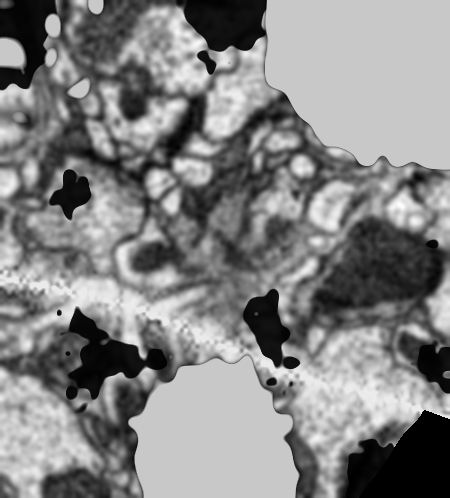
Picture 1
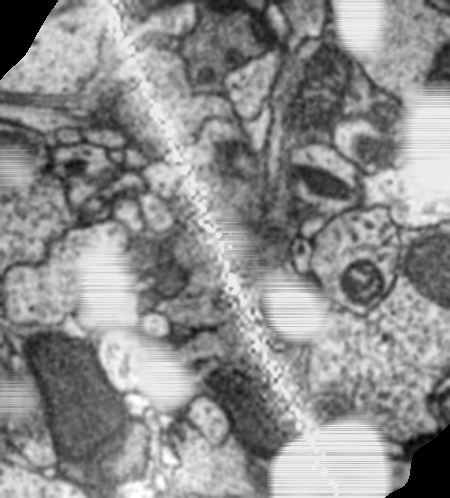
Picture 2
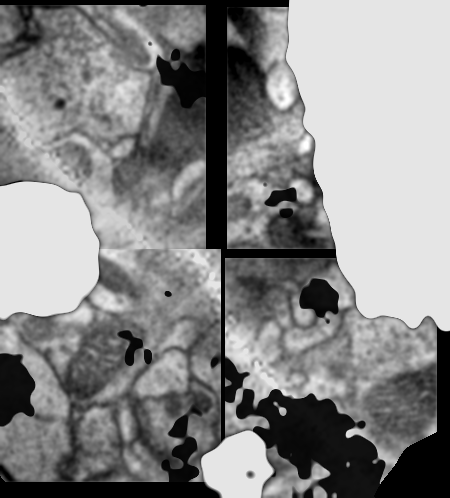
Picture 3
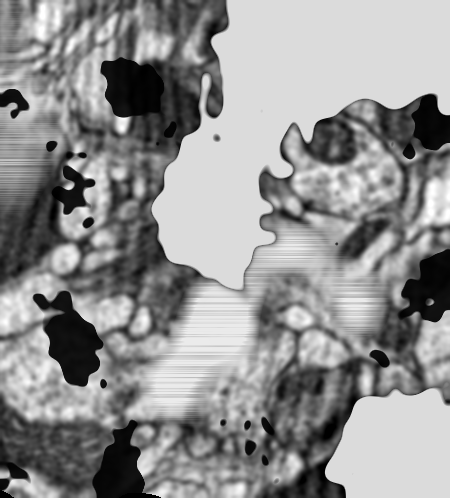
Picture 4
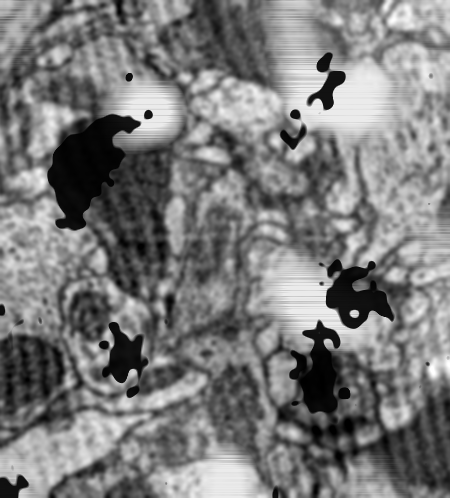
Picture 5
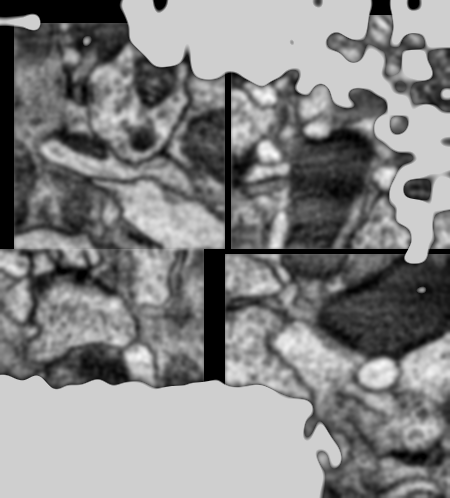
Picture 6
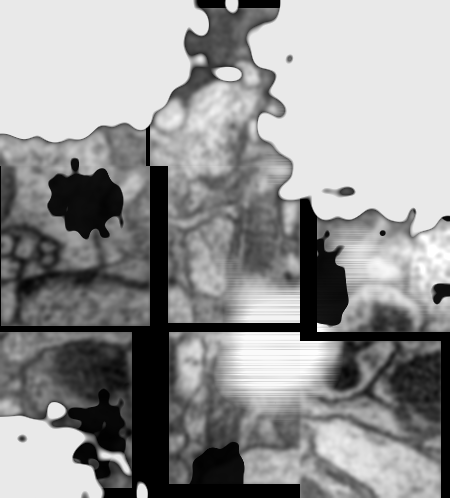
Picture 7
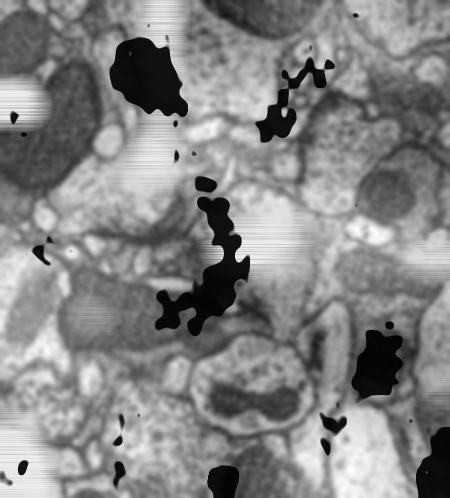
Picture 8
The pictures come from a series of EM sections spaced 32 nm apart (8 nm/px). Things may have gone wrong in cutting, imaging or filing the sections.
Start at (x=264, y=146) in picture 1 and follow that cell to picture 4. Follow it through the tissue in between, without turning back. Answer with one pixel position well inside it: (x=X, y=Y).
(x=103, y=239)

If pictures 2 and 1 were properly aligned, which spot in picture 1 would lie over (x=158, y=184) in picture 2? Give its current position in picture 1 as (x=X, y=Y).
(x=165, y=176)

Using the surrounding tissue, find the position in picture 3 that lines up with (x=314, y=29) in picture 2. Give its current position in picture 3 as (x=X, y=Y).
(x=95, y=412)

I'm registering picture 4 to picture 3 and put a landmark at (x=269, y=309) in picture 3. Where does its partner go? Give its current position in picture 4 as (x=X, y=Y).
(x=174, y=308)

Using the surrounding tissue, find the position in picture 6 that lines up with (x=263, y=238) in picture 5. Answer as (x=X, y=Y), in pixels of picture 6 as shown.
(x=419, y=494)

